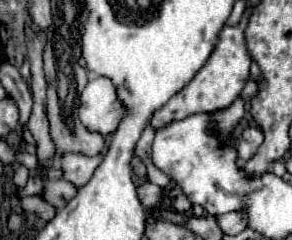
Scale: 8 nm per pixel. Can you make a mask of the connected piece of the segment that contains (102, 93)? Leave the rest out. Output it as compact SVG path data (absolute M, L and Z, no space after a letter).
M93 78L81 92L79 118L89 130L103 136L113 134L125 114L127 108L117 98L117 88L109 78Z

